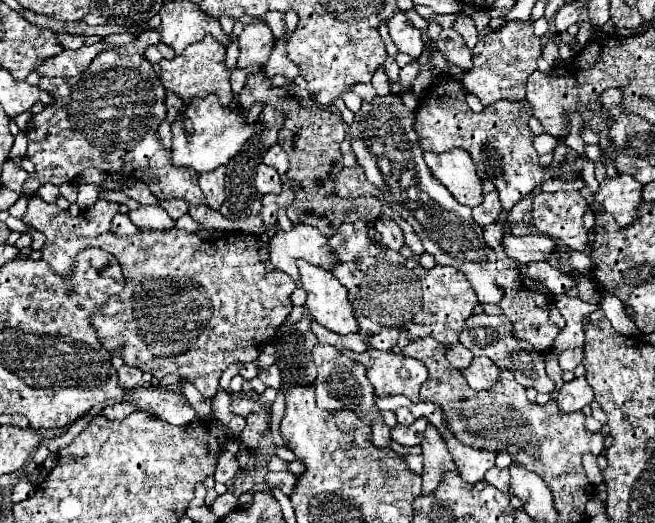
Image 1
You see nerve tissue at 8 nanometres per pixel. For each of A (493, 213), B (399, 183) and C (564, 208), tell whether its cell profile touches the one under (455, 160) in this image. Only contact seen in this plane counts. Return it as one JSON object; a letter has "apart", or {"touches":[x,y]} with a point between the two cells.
{"A":{"touches":[480,203]},"B":{"touches":[443,184]},"C":"apart"}

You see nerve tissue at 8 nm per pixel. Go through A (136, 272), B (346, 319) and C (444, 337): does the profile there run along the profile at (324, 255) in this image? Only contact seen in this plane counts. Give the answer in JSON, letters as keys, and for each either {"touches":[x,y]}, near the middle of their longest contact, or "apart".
{"A":{"touches":[285,273]},"B":{"touches":[311,263]},"C":{"touches":[333,254]}}

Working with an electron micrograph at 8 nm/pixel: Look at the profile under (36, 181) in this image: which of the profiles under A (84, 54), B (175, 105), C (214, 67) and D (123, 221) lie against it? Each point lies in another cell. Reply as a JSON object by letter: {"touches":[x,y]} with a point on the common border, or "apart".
{"A":{"touches":[83,70]},"B":{"touches":[165,105]},"C":{"touches":[162,84]},"D":"apart"}

